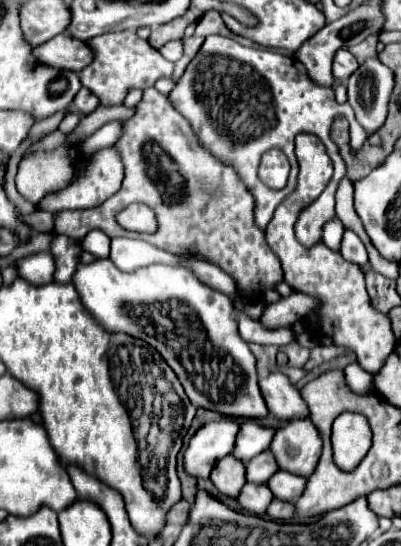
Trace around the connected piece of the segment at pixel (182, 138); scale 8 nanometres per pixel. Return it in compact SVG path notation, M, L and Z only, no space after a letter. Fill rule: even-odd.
M156 88L144 90L144 98L136 104L134 116L130 116L128 120L122 122L122 134L120 134L118 142L114 144L114 148L120 152L120 158L124 162L122 188L114 196L110 196L106 202L102 202L100 206L94 206L90 210L60 210L60 212L56 212L54 230L58 230L58 234L66 234L68 238L74 238L76 242L80 242L92 228L98 228L104 234L108 234L110 238L132 234L132 238L142 238L142 240L146 240L166 252L172 252L172 254L186 254L186 252L198 254L198 256L206 258L208 262L220 266L226 274L230 274L236 282L238 292L244 296L256 296L264 290L274 290L284 280L278 258L270 252L270 248L264 240L264 232L254 224L254 218L252 218L254 216L254 198L250 196L250 192L238 180L236 172L230 166L224 166L220 160L216 160L212 154L208 154L200 146L200 142L194 136L186 118L168 102L168 98L164 94L160 94ZM164 154L168 156L168 160L172 164L168 168L164 164ZM132 202L142 202L156 212L158 230L154 234L130 232L116 222L116 214L120 210L124 210L126 206L130 206Z

